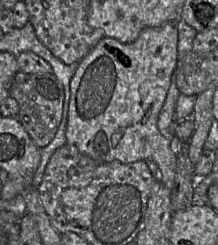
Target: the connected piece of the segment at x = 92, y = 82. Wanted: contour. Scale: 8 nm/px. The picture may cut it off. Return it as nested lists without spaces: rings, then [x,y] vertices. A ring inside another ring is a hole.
[[[166,22],[157,27],[144,28],[138,37],[131,43],[123,44],[111,37],[104,37],[96,46],[78,63],[77,69],[70,81],[70,98],[68,121],[66,127],[66,143],[75,146],[82,154],[99,162],[113,162],[118,161],[123,164],[151,160],[158,168],[158,180],[163,185],[172,190],[177,170],[177,154],[172,145],[172,140],[166,139],[157,127],[157,120],[159,112],[165,101],[167,91],[169,89],[172,74],[177,66],[177,41],[178,32],[173,22]]]

